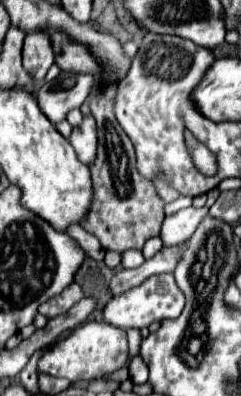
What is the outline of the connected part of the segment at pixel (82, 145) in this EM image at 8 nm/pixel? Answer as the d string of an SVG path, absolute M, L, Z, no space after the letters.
M84 114L82 124L72 128L70 144L74 146L78 158L84 164L90 164L94 160L94 154L96 154L96 124L94 124L94 118L90 114Z

